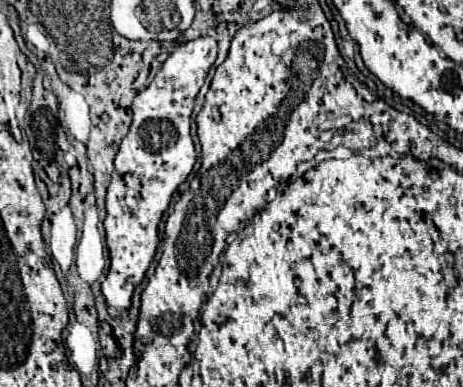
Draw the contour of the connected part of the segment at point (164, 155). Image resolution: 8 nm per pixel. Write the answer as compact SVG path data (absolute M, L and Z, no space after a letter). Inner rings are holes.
M209 35L191 39L179 45L163 63L161 71L153 77L149 87L133 99L133 123L129 133L119 145L115 157L115 171L107 187L107 217L103 221L109 247L109 273L101 283L101 293L107 307L127 311L135 287L143 281L149 263L157 251L157 223L169 207L171 195L181 185L177 177L187 179L195 165L195 149L191 141L191 111L195 97L205 83L205 77L217 57L217 41ZM151 165L151 177L145 179L145 167Z

